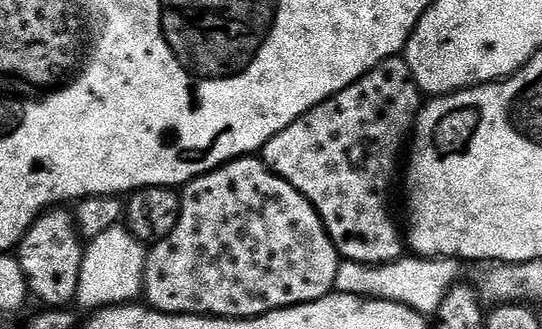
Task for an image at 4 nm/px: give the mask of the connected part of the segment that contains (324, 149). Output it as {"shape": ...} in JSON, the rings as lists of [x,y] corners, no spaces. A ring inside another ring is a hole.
{"shape":[[[400,55],[388,57],[382,64],[375,65],[361,75],[353,85],[346,86],[342,91],[326,98],[320,105],[315,105],[311,111],[302,114],[298,120],[290,123],[290,127],[275,133],[264,144],[264,164],[282,179],[286,179],[290,187],[310,199],[314,211],[318,211],[334,247],[343,260],[367,265],[385,265],[391,261],[399,261],[405,256],[406,237],[401,226],[400,229],[396,226],[396,221],[388,210],[388,188],[395,177],[397,180],[406,142],[413,132],[416,116],[422,108],[420,97],[422,98],[422,90],[417,85],[407,60]]]}

